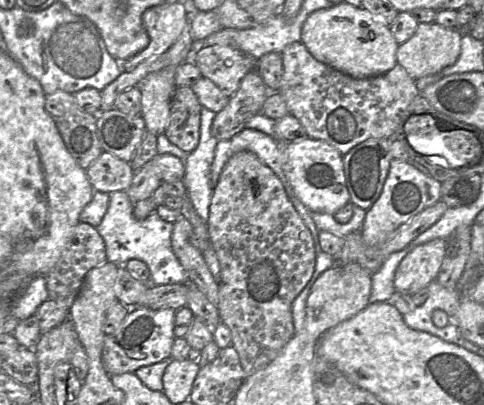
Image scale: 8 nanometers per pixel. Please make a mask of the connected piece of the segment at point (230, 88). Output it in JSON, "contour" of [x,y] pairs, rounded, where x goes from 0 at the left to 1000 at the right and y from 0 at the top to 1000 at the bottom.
{"contour":[[[424,111],[405,136],[405,160],[419,190],[434,195],[463,235],[477,240],[492,222],[508,183],[531,165],[531,148],[486,116]]]}

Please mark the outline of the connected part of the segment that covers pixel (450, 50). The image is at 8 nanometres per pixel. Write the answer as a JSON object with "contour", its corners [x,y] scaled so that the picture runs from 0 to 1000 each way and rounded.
{"contour":[[[901,54],[866,57],[855,84],[818,126],[820,158],[853,195],[899,185],[946,143],[952,84]]]}

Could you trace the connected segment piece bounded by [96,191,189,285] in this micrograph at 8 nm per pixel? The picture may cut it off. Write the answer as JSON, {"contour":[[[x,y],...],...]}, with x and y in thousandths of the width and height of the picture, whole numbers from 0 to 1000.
{"contour":[[[260,472],[225,477],[223,516],[198,560],[219,610],[221,644],[246,657],[269,640],[285,640],[302,649],[310,669],[312,704],[343,704],[390,696],[388,677],[372,652],[353,607],[357,551],[339,546],[322,521],[295,543],[275,531],[277,501]]]}

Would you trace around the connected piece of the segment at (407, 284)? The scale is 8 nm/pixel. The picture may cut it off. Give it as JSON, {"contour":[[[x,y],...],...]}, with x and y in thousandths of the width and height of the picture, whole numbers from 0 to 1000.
{"contour":[[[897,590],[864,605],[826,647],[814,709],[833,731],[851,731],[901,691],[924,617],[924,590]]]}

